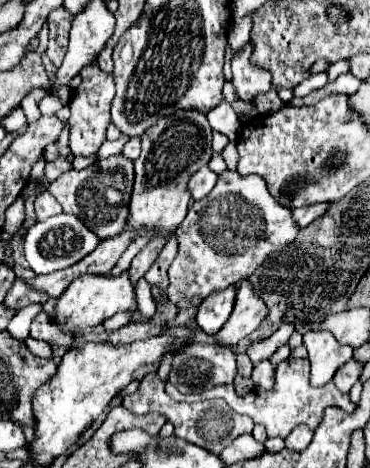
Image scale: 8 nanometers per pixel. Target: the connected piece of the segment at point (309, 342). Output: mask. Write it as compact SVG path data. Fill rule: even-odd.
M312 330L304 334L304 346L310 360L310 384L324 386L334 372L352 358L352 348L342 346L326 330Z

